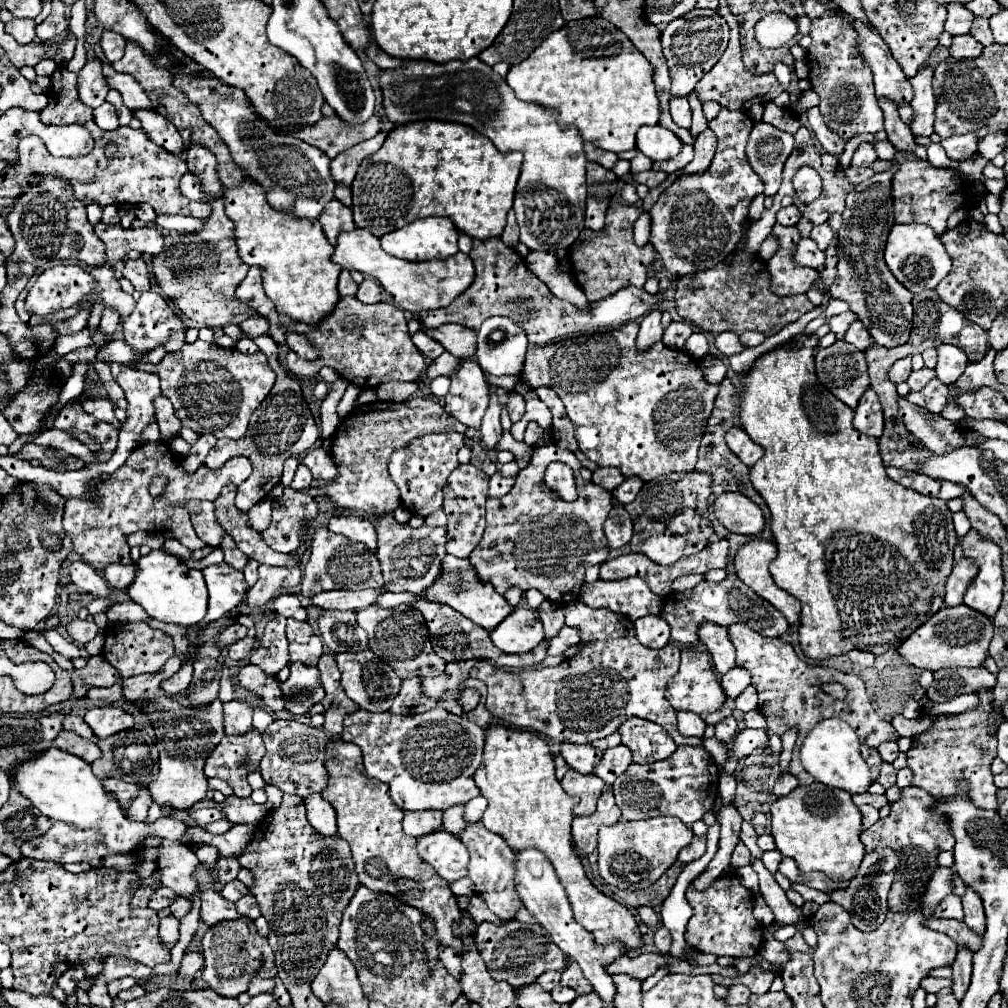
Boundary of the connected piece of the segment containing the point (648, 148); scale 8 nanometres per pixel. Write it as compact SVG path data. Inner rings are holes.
M656 124L656 126L642 126L638 130L636 148L656 162L656 160L674 158L680 152L682 142L674 132Z

